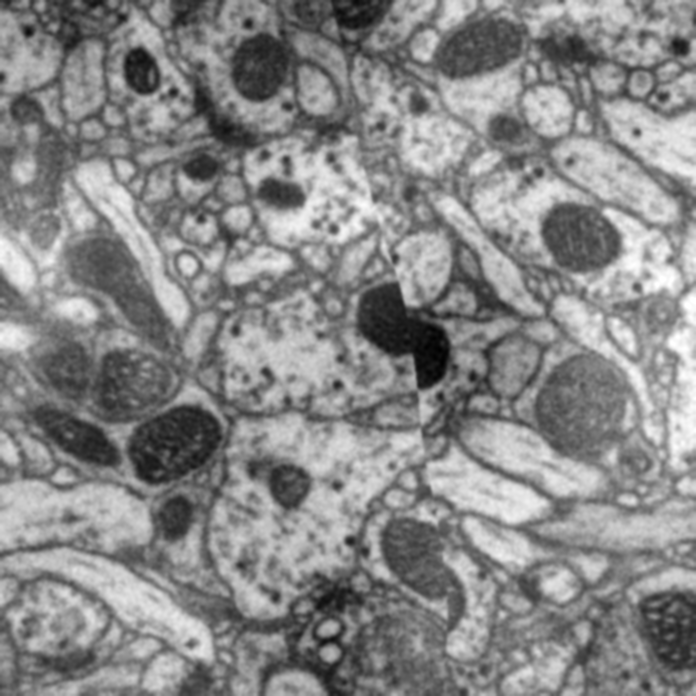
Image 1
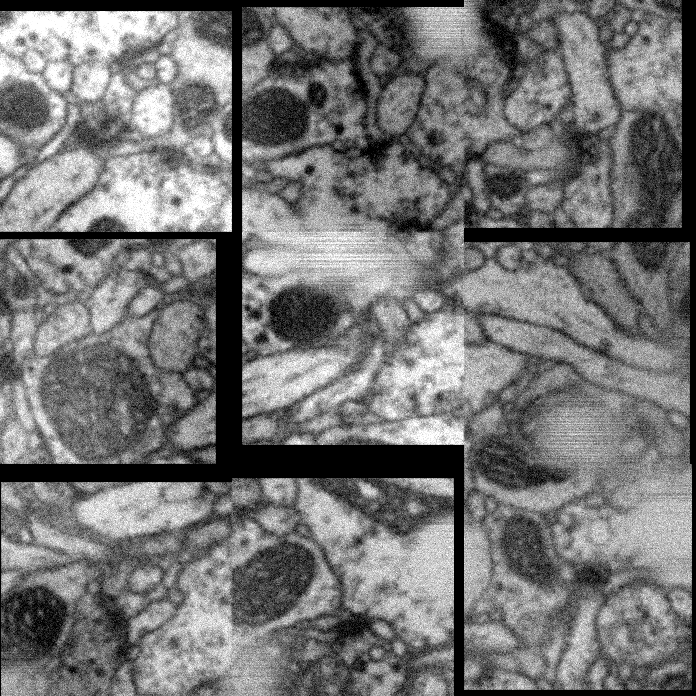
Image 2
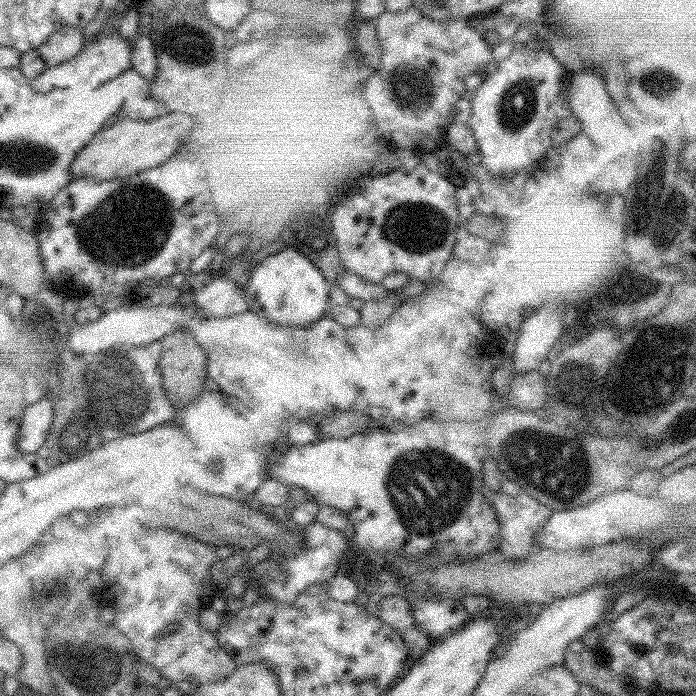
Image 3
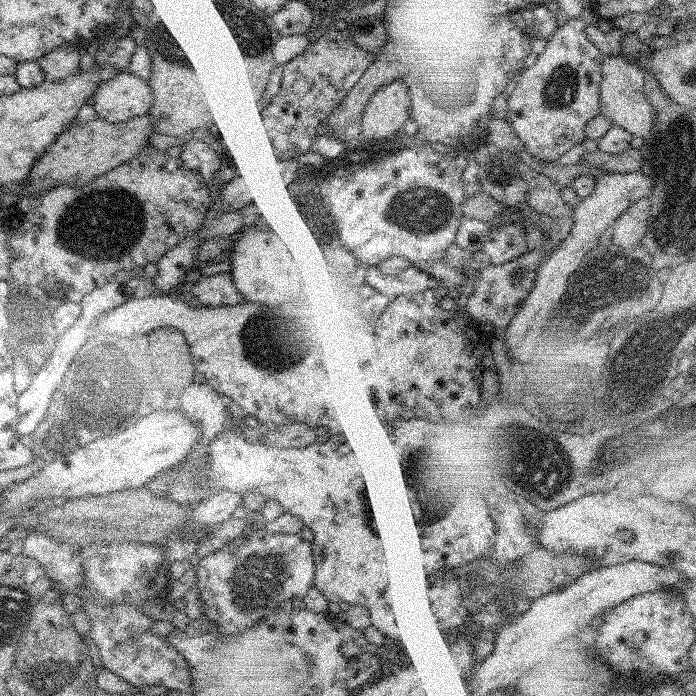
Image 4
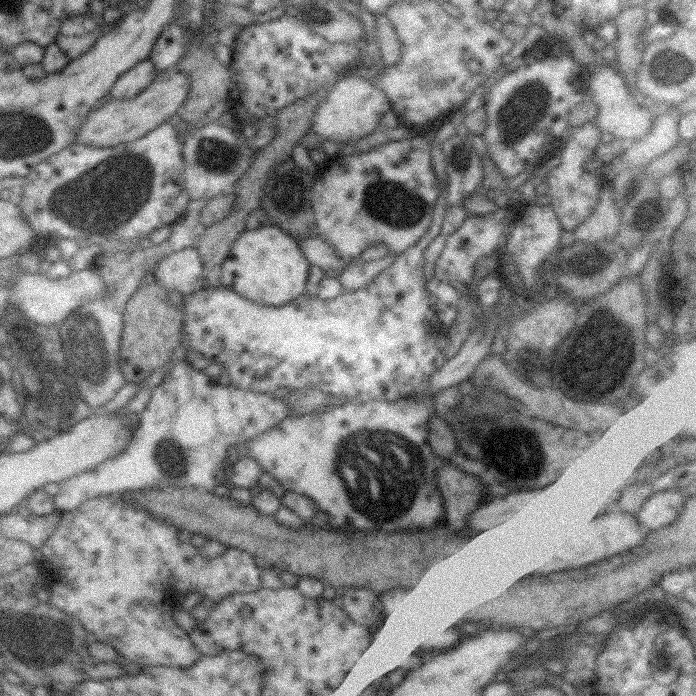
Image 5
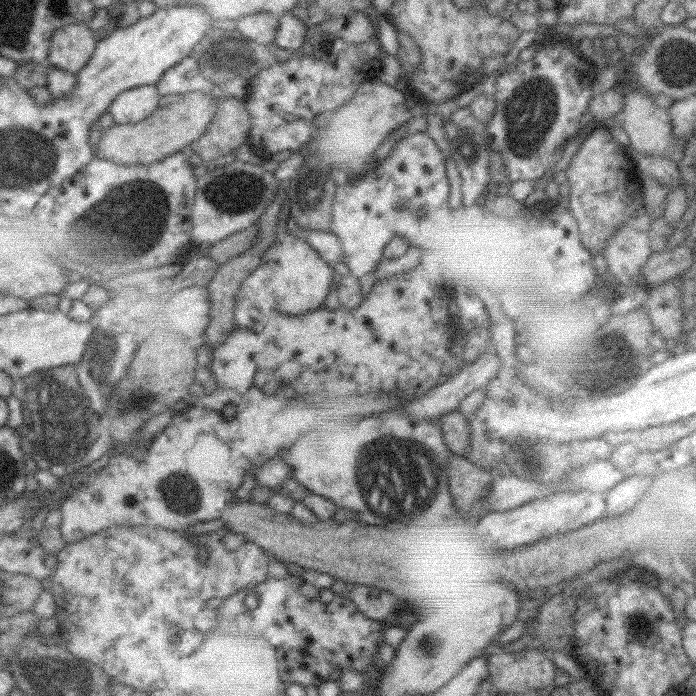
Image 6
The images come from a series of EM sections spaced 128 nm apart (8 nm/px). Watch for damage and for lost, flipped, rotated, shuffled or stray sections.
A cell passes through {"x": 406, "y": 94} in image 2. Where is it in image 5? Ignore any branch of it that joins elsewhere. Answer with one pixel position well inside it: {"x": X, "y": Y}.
{"x": 352, "y": 109}

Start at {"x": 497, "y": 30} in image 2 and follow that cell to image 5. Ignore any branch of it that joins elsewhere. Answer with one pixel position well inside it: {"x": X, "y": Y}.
{"x": 434, "y": 83}

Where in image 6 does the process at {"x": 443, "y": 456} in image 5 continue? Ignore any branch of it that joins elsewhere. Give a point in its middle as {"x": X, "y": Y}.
{"x": 456, "y": 429}

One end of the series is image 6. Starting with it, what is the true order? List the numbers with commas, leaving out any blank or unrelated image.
6, 5, 3, 4, 1, 2

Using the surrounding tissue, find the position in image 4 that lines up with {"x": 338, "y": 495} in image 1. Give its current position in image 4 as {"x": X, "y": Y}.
{"x": 341, "y": 518}

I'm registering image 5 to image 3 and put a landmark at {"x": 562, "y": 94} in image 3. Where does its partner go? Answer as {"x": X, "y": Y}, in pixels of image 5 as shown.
{"x": 578, "y": 83}

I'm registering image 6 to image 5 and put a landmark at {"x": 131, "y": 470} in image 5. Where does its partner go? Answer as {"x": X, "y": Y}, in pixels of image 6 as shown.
{"x": 142, "y": 500}

